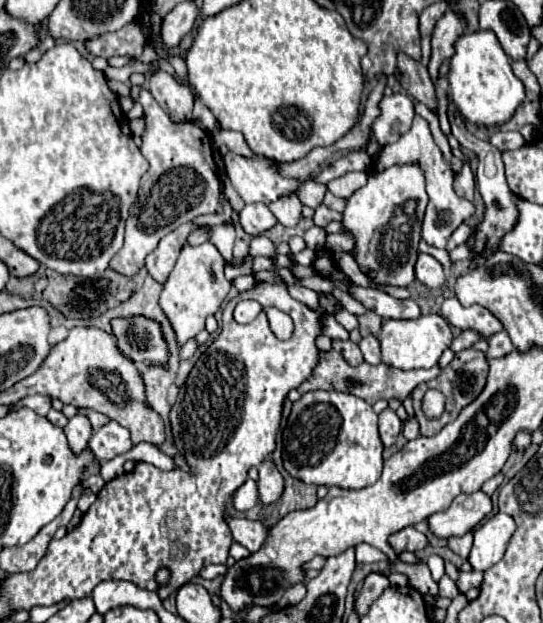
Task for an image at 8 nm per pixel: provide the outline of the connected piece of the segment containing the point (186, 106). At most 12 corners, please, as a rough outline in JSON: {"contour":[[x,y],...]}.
{"contour":[[164,70],[148,84],[174,122],[192,120],[194,96]]}

